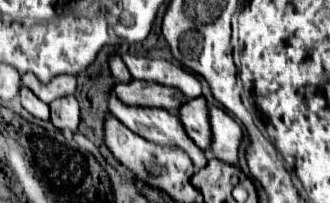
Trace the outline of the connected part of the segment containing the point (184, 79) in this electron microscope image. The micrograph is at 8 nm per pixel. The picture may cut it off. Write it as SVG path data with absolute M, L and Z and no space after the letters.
M123 54L123 62L127 64L129 72L137 80L147 82L159 82L163 86L175 86L187 94L187 98L199 98L201 96L201 82L183 66L173 64L169 60L151 60L141 56Z

